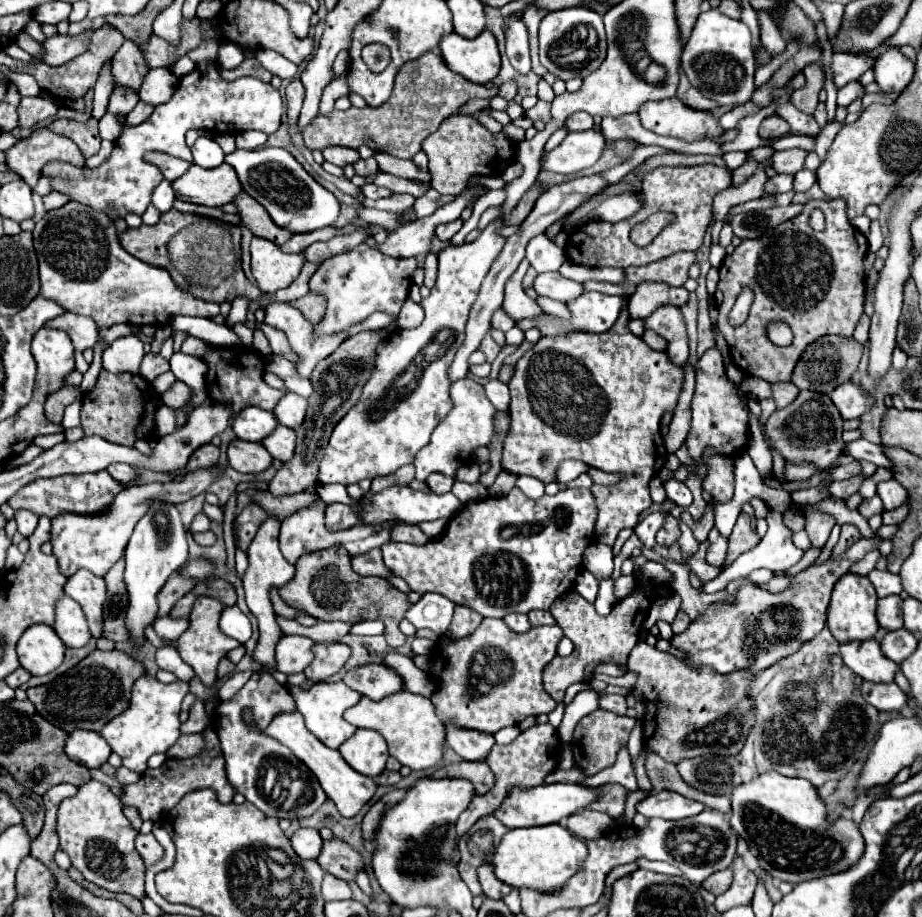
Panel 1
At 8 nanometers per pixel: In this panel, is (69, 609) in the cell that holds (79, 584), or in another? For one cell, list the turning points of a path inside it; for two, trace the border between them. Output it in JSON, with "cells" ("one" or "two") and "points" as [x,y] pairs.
{"cells":"two","points":[[65,595],[70,596],[70,599],[76,600],[81,605],[81,608],[83,608],[93,639]]}

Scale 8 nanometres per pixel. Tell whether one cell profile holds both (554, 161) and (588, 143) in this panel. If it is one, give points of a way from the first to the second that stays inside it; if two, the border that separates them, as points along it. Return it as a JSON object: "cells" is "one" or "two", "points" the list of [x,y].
{"cells":"one","points":[[569,149]]}

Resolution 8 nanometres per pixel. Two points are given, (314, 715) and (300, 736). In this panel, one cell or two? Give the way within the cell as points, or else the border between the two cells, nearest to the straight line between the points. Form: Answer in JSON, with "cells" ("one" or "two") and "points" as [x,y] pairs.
{"cells":"two","points":[[296,709],[303,715],[307,728],[323,744],[326,744],[333,750],[338,750]]}

